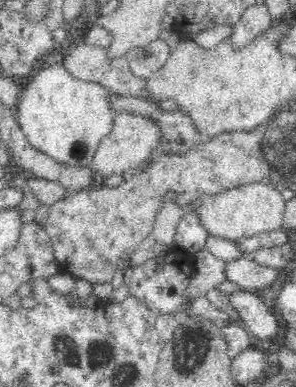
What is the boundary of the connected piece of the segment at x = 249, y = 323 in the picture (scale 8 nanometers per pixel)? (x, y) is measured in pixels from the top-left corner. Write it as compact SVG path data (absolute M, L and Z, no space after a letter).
M240 288L227 294L227 301L254 337L273 339L279 335L279 322L265 304L263 293Z

